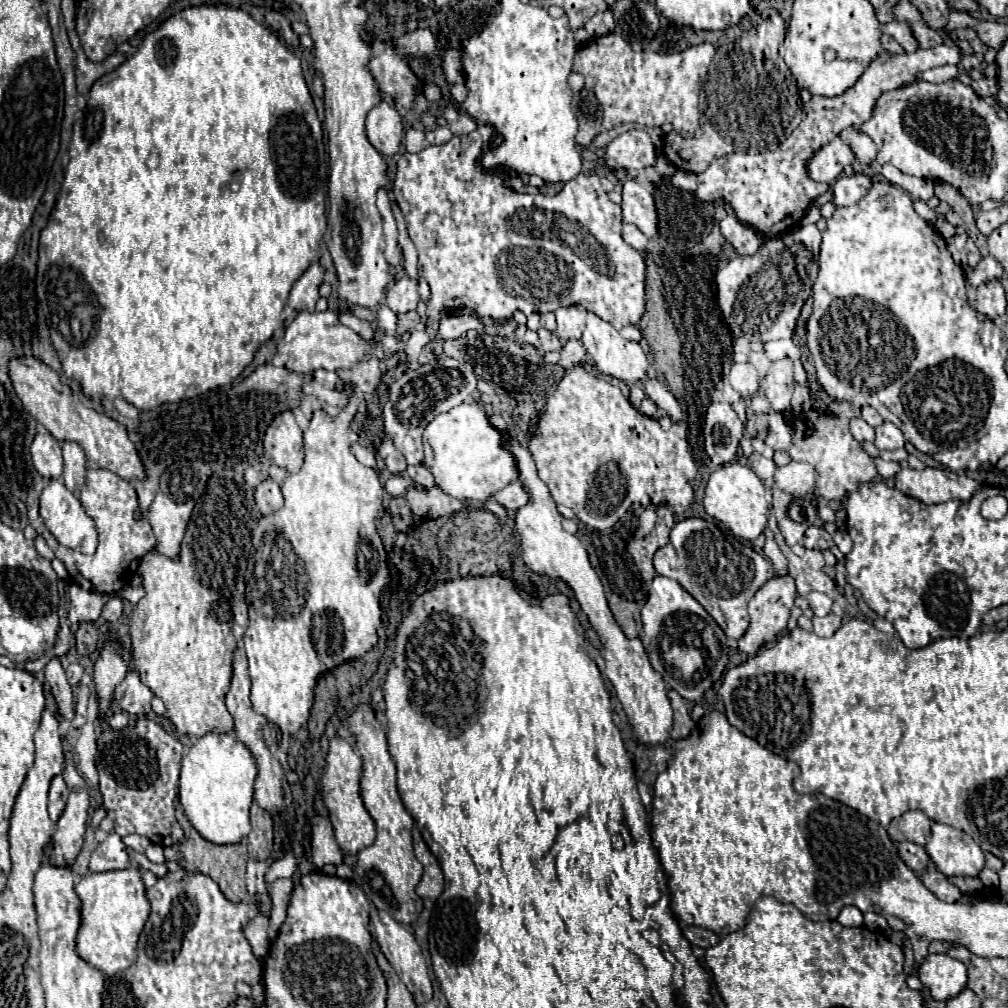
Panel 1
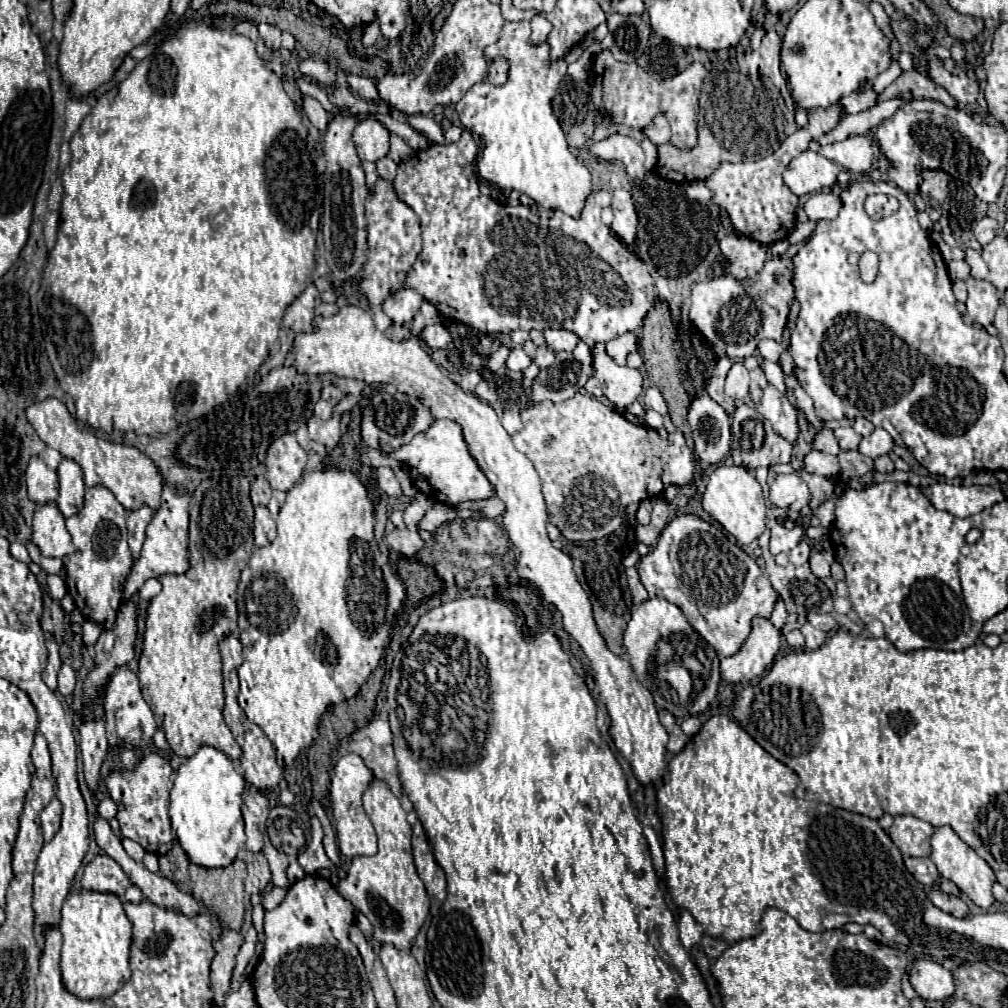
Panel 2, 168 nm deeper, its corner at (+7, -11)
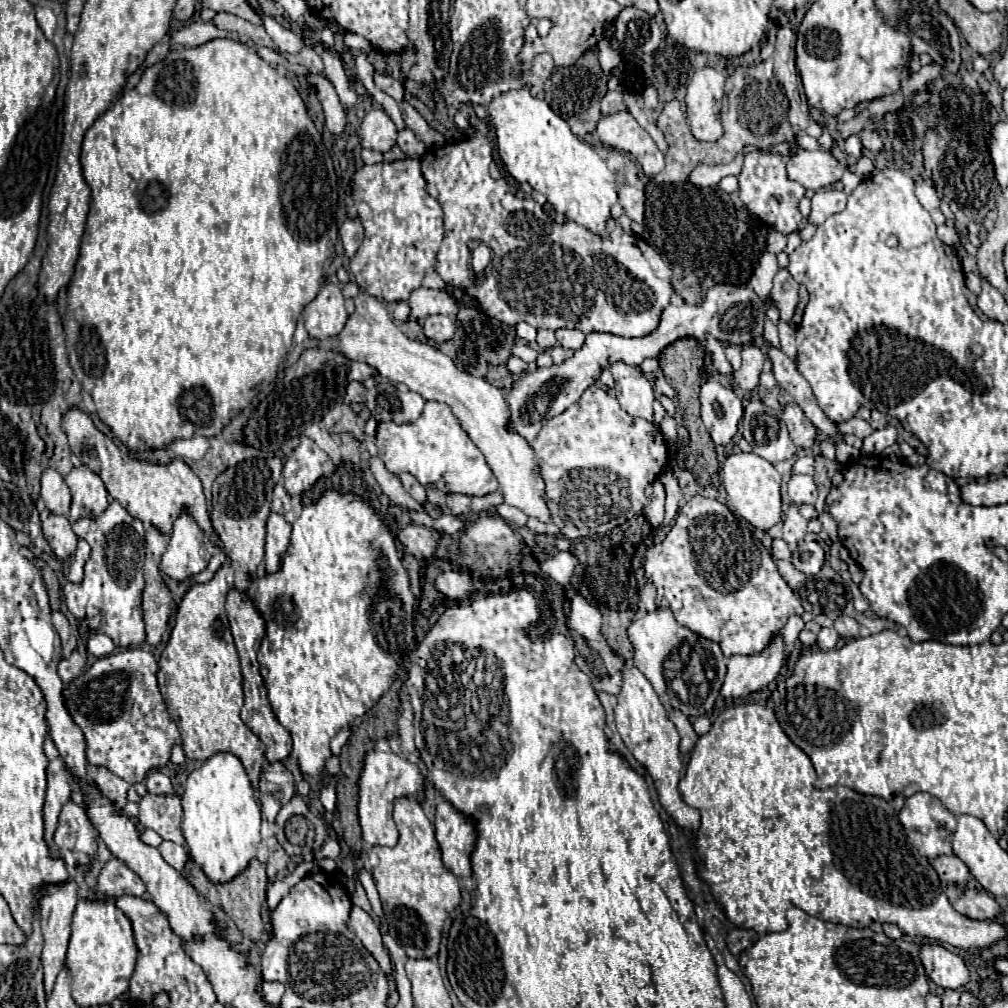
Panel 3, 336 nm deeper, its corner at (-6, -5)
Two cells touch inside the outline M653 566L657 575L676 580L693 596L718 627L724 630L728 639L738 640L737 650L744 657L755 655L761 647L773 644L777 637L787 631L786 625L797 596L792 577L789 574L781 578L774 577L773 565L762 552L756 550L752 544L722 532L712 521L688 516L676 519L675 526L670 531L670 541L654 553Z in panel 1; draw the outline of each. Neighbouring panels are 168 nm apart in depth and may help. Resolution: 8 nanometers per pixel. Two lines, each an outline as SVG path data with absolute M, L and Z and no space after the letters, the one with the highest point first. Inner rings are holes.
M688 516L676 519L675 526L670 531L670 541L654 553L653 566L657 575L676 580L690 596L693 596L705 608L718 627L724 630L726 637L734 638L734 640L742 638L750 625L747 609L750 600L774 576L771 561L763 556L762 552L756 550L752 544L722 532L721 528L712 521L708 522L704 518Z
M789 574L781 576L781 578L771 577L771 580L768 580L768 583L764 584L764 587L756 592L747 606L750 625L744 636L737 642L739 653L743 654L744 657L755 655L761 647L773 644L777 637L785 633L791 609L795 606L794 601L796 596L796 586Z

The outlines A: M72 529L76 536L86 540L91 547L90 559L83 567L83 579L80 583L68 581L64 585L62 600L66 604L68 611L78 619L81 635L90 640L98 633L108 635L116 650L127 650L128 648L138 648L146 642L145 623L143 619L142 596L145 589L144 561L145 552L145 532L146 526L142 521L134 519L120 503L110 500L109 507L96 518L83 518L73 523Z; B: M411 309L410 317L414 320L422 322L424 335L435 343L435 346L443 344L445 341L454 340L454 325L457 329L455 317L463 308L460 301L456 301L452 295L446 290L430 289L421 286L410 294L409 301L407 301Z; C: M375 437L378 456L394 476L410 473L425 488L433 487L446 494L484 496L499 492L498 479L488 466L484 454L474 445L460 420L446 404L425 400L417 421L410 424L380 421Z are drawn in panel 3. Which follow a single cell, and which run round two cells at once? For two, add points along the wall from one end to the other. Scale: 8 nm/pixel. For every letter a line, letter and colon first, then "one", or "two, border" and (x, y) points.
A: one
B: two, border (454, 318), (446, 314), (430, 314), (421, 321)
C: one

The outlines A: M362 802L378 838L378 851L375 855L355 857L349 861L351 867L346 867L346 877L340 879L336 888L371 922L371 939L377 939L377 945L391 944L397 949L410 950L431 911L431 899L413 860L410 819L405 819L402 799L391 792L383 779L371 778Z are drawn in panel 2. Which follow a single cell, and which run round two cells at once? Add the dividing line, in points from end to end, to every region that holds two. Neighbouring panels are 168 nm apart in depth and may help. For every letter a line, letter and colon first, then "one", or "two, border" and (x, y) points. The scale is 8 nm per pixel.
A: one

